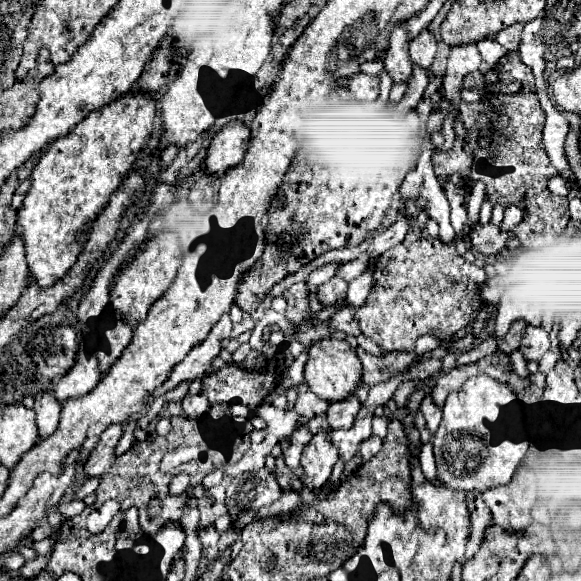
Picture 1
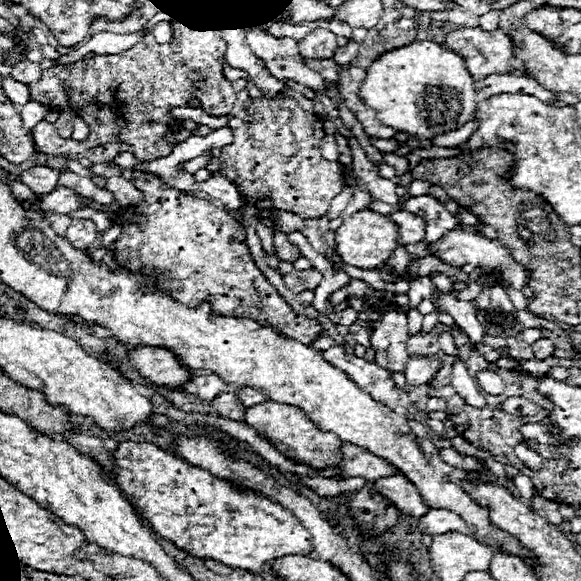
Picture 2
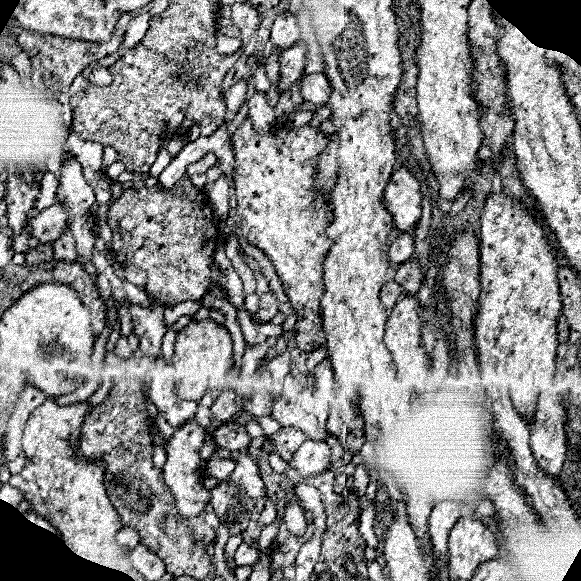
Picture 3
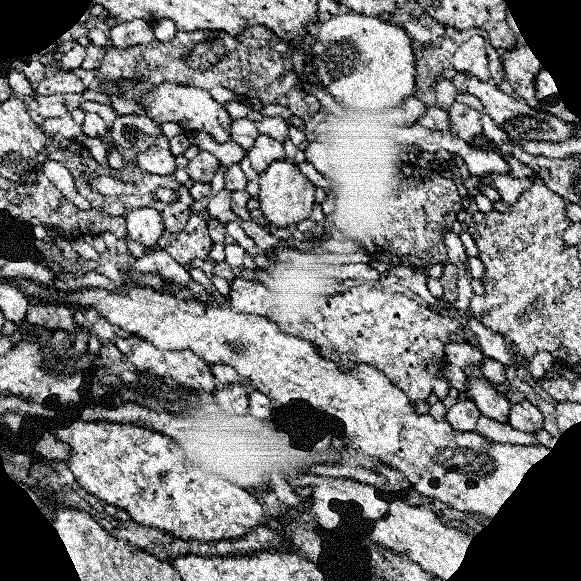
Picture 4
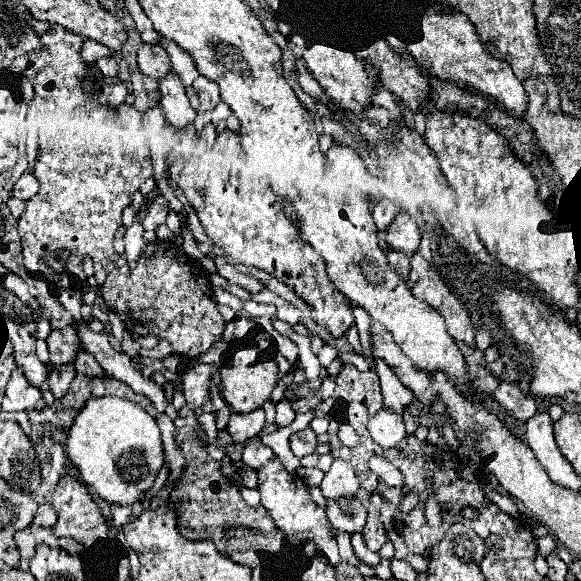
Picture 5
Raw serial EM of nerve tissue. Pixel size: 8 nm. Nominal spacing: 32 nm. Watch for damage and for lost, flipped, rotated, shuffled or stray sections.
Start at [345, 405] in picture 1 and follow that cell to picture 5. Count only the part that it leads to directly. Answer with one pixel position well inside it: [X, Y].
[243, 428]

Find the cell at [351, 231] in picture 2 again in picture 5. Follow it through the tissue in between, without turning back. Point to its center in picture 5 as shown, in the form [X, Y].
[249, 376]

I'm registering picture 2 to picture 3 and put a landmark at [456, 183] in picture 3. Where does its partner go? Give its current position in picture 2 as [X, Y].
[129, 407]

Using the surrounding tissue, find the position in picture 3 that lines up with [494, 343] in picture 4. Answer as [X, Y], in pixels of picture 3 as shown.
[233, 96]

